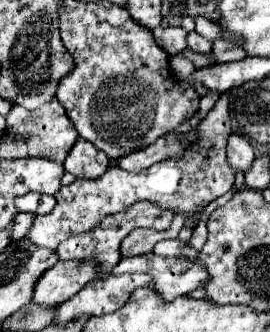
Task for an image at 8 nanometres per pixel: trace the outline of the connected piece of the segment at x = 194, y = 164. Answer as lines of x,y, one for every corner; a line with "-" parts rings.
224,93
216,101
216,105
208,111
208,115
200,121
200,137
204,137
204,149
192,149
192,153
184,153
184,161
162,161
144,169
142,173
128,173
120,167
110,167
98,179
76,179
74,183
62,187
56,193
56,207
48,215
40,215
34,221
34,227
26,235
34,245
56,249
60,241
90,231
96,221
106,215
120,213
134,205
136,201
150,201
164,209
182,211
184,217
192,217
204,211
204,207
222,197
234,185
234,169
226,161
226,141
232,133
230,127
230,95

